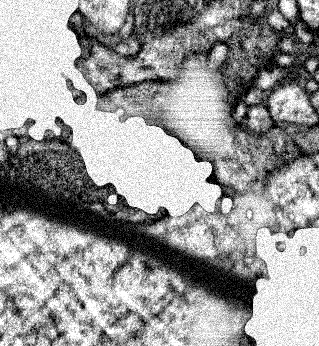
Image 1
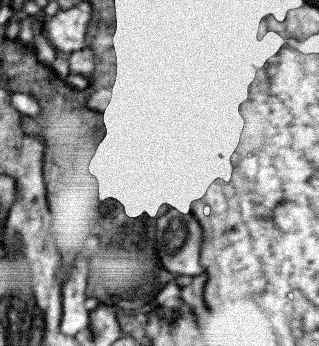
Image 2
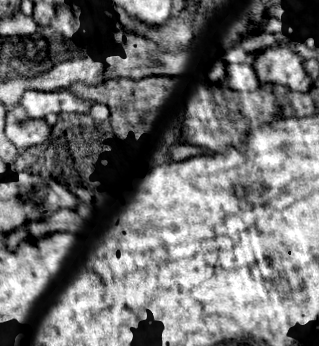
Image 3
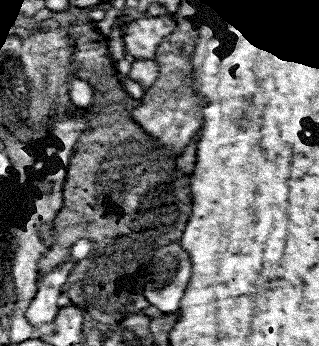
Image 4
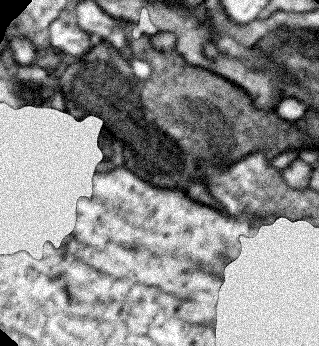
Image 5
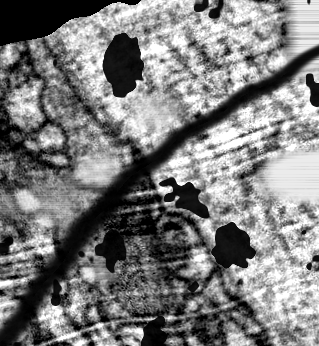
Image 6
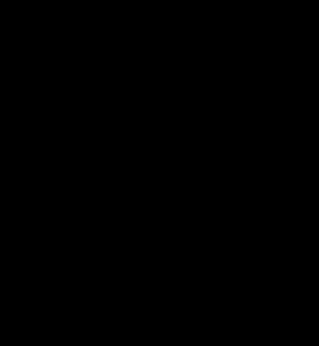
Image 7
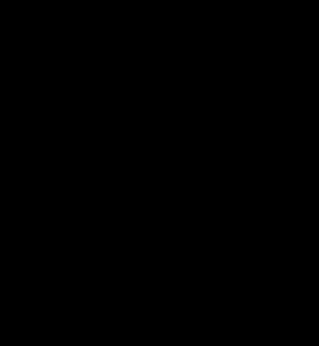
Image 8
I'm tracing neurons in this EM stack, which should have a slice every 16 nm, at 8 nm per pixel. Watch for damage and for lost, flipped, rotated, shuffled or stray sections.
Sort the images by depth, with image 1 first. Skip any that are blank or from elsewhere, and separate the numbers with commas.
1, 2, 3, 4, 5, 6

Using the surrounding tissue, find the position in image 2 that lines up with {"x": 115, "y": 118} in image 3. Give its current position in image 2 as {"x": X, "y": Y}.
{"x": 96, "y": 230}

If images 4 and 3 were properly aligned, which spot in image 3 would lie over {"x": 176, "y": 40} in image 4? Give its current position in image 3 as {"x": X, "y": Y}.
{"x": 290, "y": 97}

